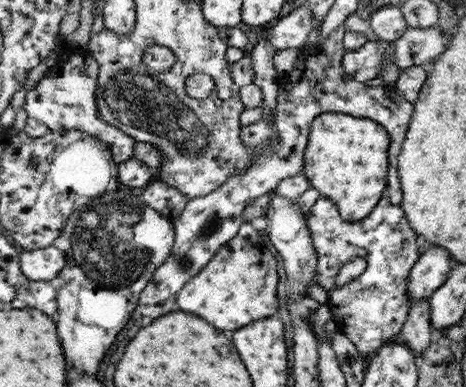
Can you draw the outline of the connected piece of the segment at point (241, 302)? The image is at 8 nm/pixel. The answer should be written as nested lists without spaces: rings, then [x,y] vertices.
[[[250,221],[241,225],[242,236],[238,236],[238,240],[230,239],[230,244],[226,244],[222,252],[217,252],[218,256],[214,255],[210,264],[206,264],[206,272],[202,272],[198,280],[190,280],[190,284],[182,288],[182,296],[178,296],[178,304],[182,304],[180,310],[194,312],[222,330],[238,330],[250,322],[274,317],[278,310],[278,272],[274,254]]]

